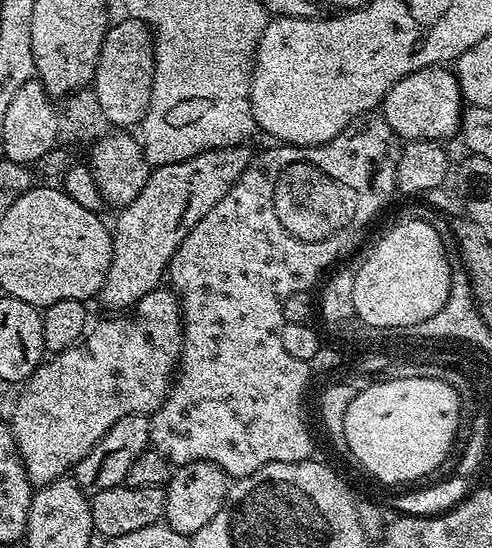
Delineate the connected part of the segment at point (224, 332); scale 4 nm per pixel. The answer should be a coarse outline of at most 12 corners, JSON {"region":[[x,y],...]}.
{"region":[[375,111],[257,151],[182,238],[150,446],[233,481],[313,459],[307,292],[397,195]]}

